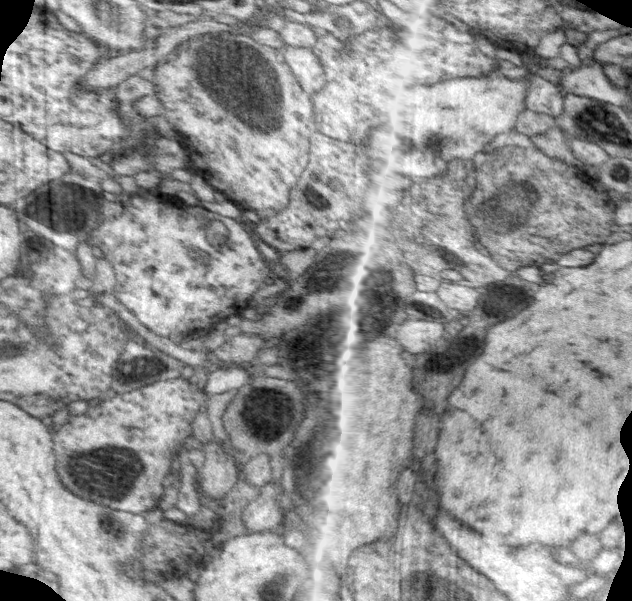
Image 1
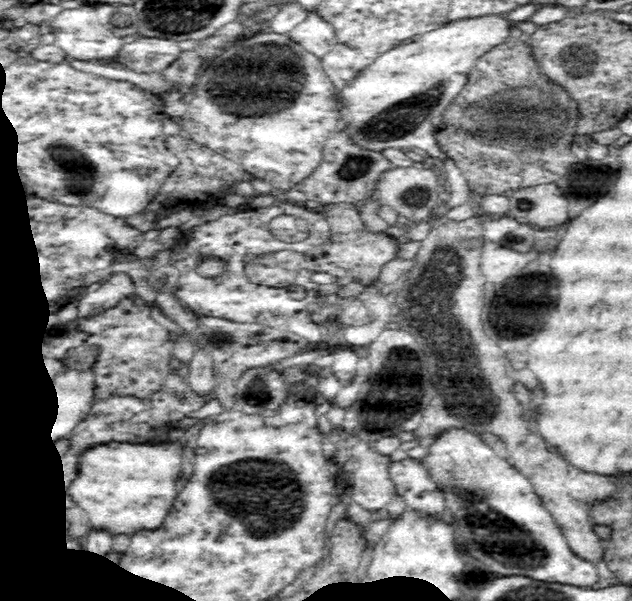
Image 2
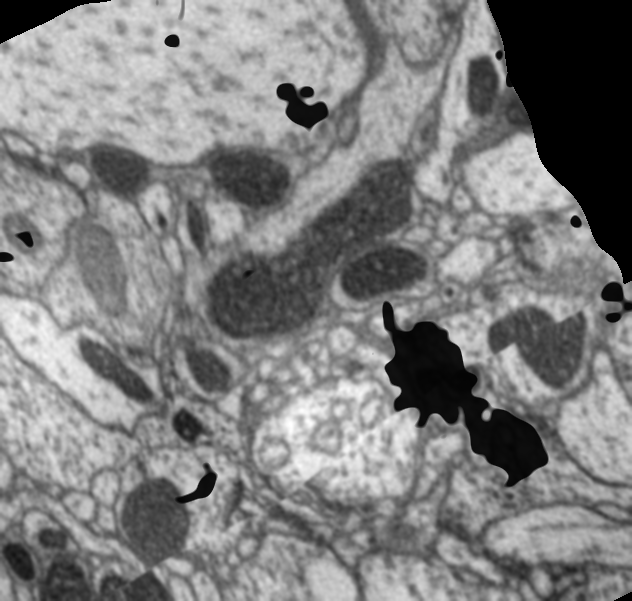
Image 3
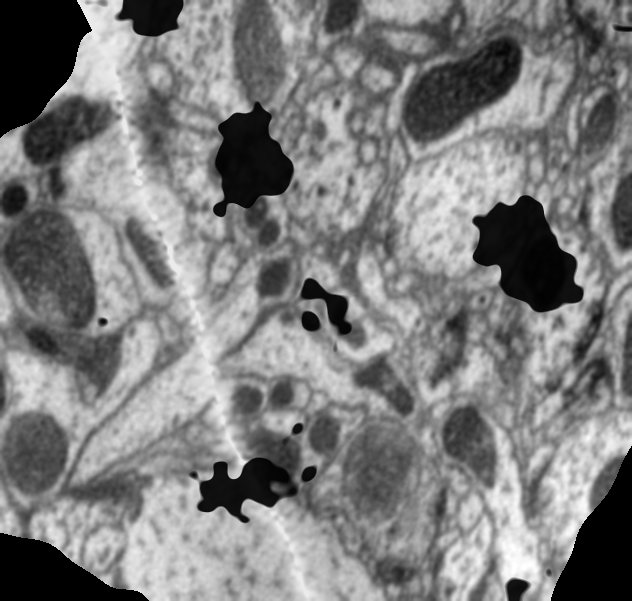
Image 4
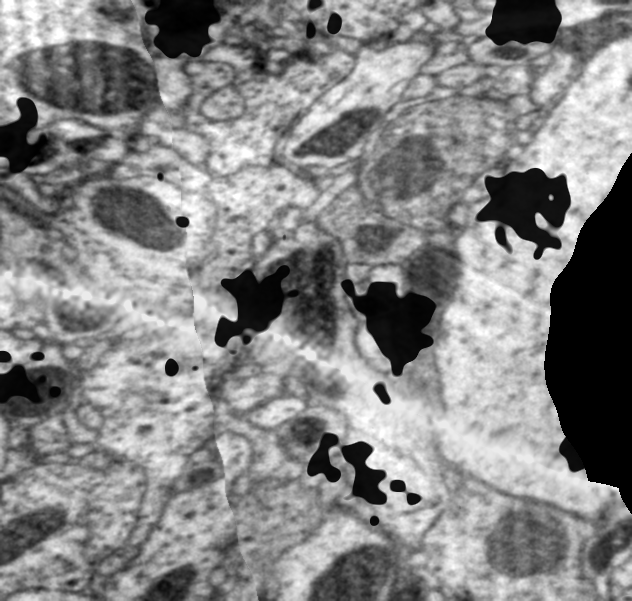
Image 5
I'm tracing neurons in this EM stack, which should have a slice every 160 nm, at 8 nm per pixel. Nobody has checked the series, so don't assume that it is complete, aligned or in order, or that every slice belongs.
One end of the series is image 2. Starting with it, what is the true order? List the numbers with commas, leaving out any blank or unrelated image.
2, 3, 1, 5, 4

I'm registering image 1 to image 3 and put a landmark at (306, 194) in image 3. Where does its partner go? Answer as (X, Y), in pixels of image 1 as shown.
(390, 399)

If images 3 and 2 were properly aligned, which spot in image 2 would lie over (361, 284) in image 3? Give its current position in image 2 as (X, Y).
(396, 360)

